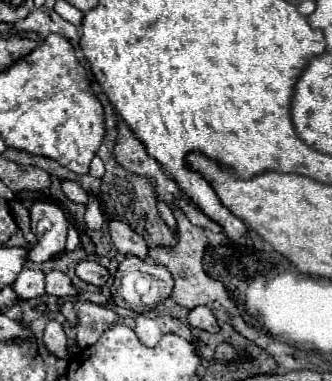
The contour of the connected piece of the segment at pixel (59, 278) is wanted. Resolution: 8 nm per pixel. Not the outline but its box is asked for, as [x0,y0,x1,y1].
[46,270,76,298]

